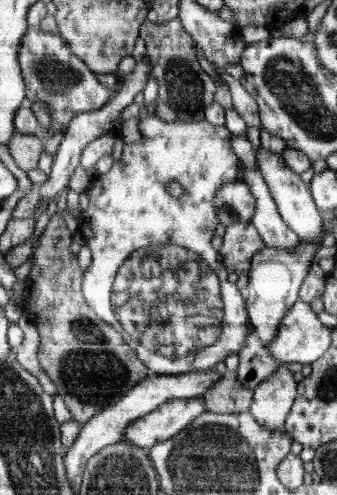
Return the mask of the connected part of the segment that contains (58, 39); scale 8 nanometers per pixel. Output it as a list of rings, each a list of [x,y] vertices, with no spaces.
[[[29,27],[19,46],[19,65],[27,84],[27,105],[39,99],[49,105],[52,116],[51,132],[63,130],[73,118],[82,112],[90,112],[106,106],[117,86],[106,88],[95,73],[75,56],[66,38],[60,34],[45,34],[39,27]]]

